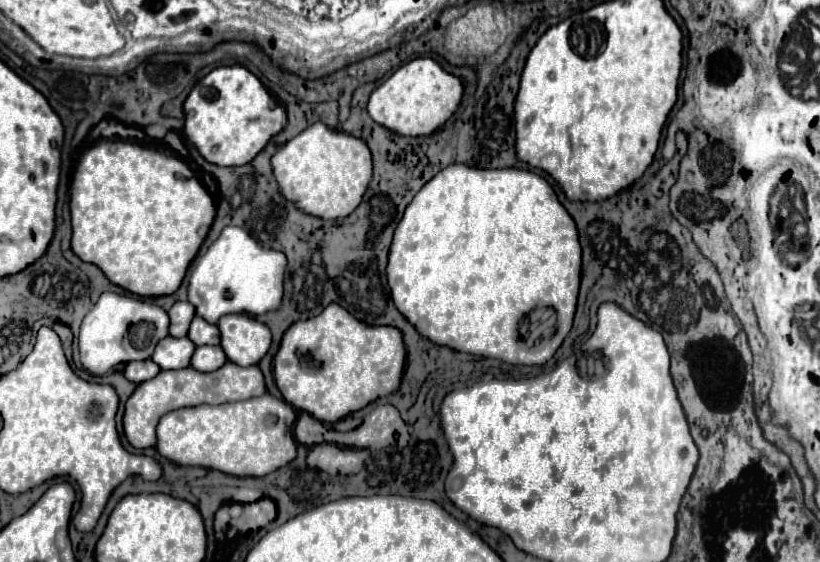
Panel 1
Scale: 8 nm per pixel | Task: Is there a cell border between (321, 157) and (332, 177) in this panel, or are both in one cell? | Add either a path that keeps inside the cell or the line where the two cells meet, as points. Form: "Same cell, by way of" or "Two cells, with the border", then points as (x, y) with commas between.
Same cell, by way of (322, 170)

